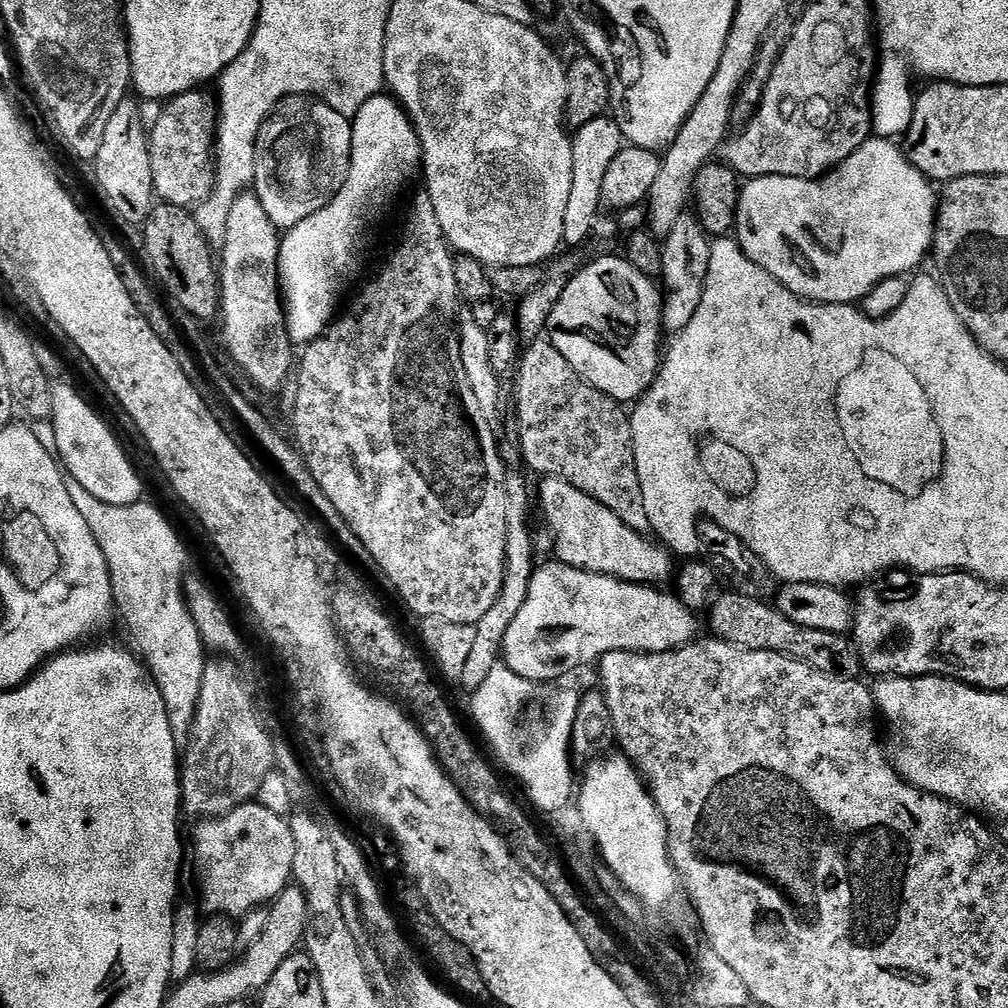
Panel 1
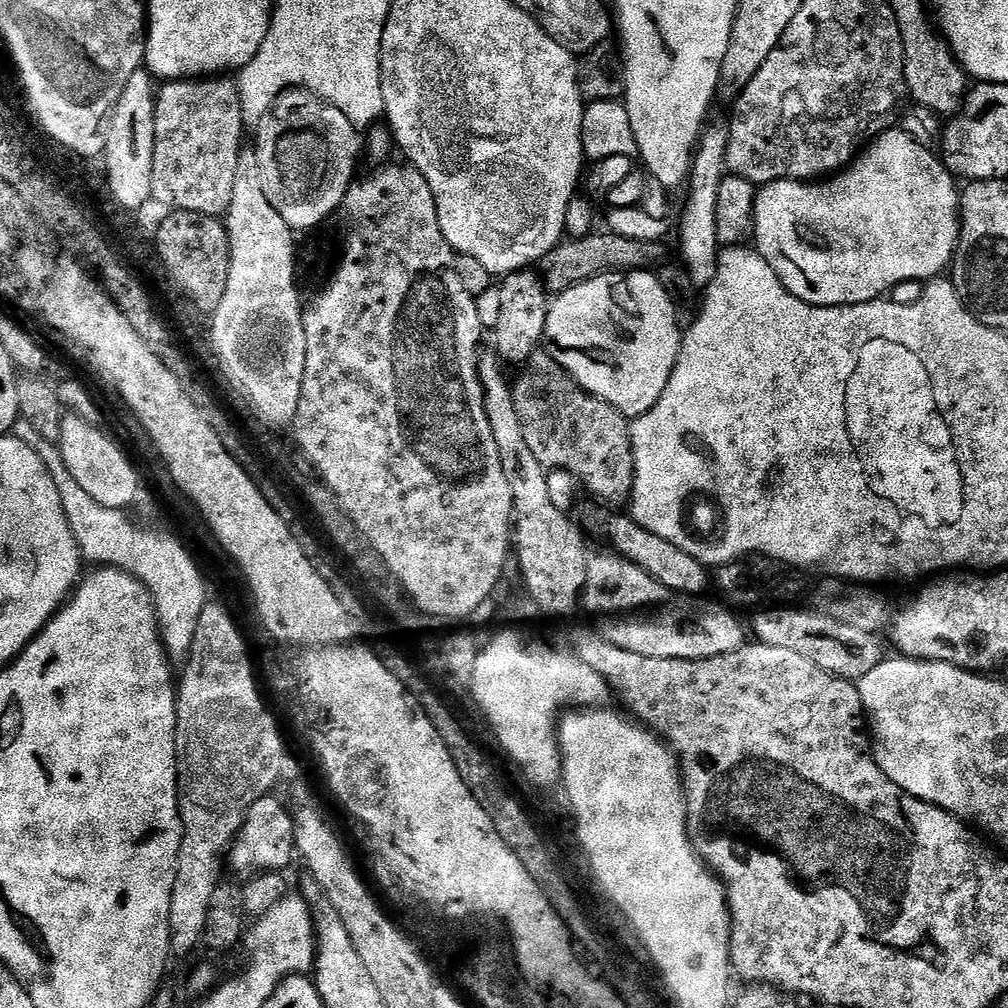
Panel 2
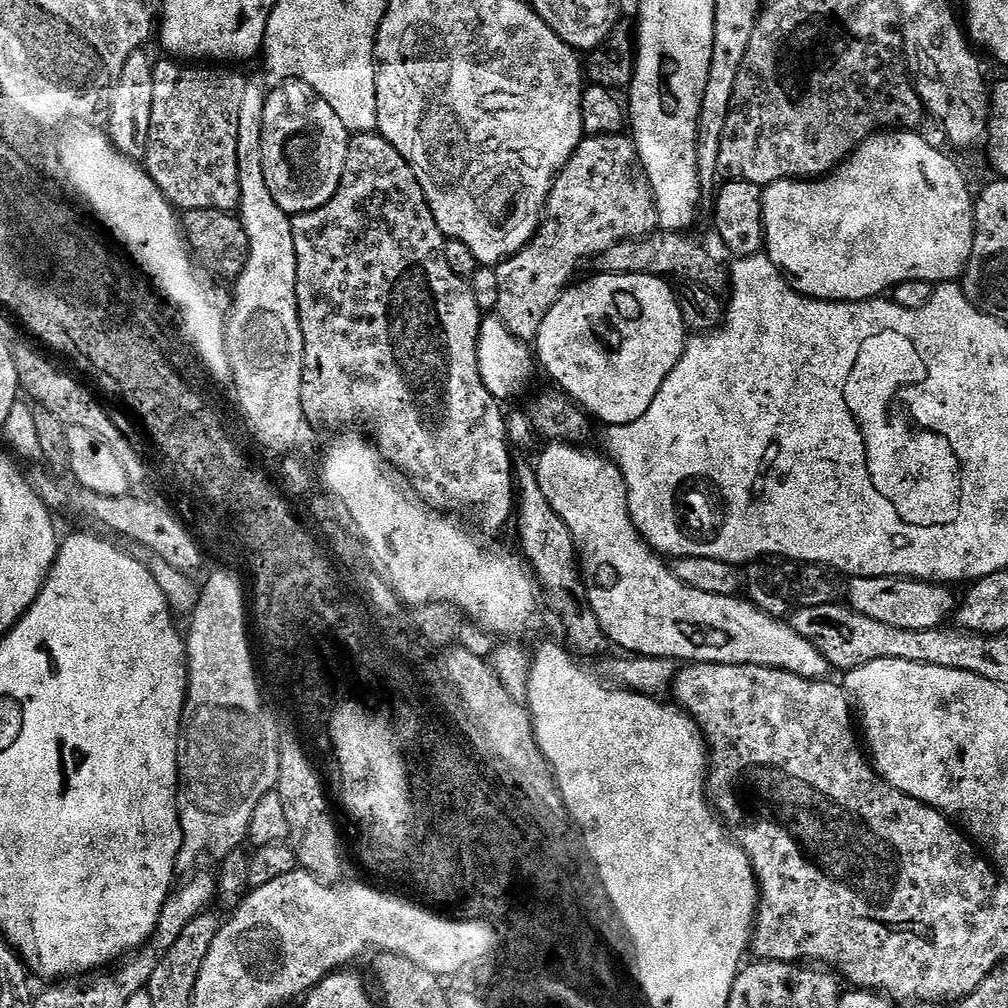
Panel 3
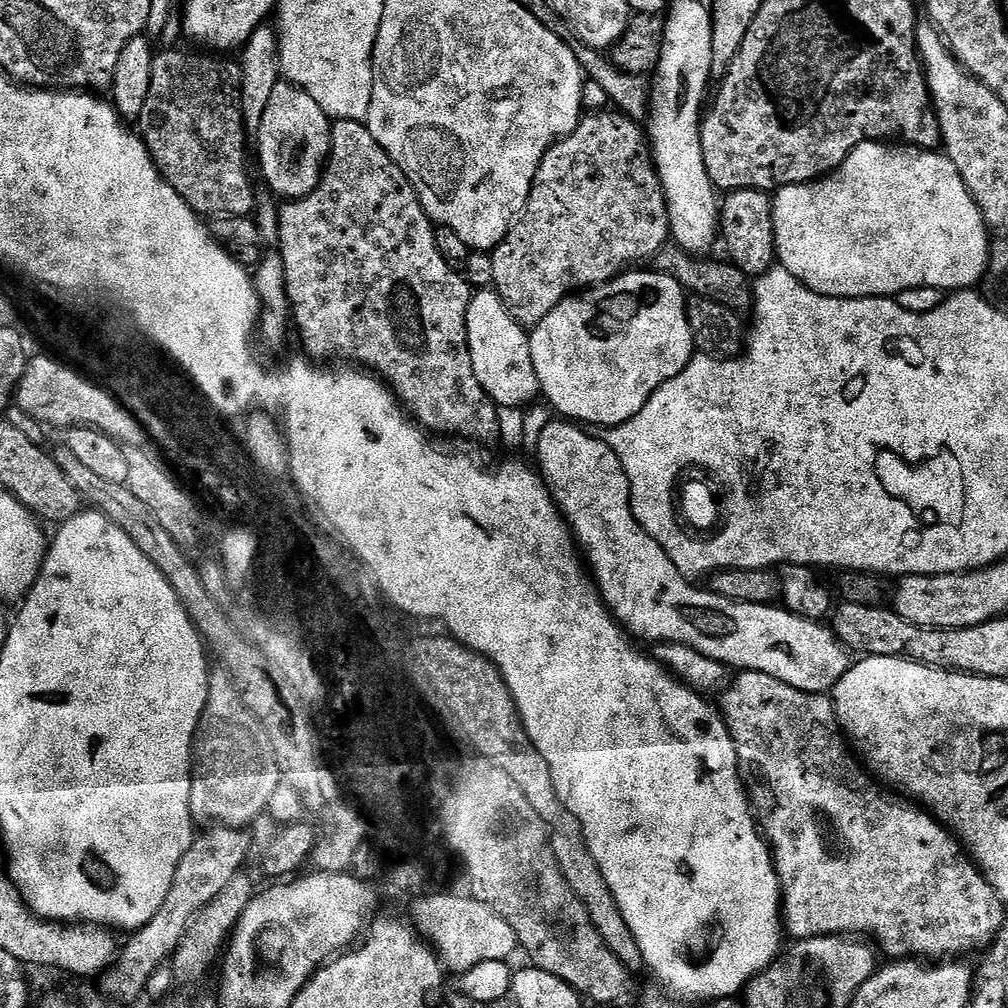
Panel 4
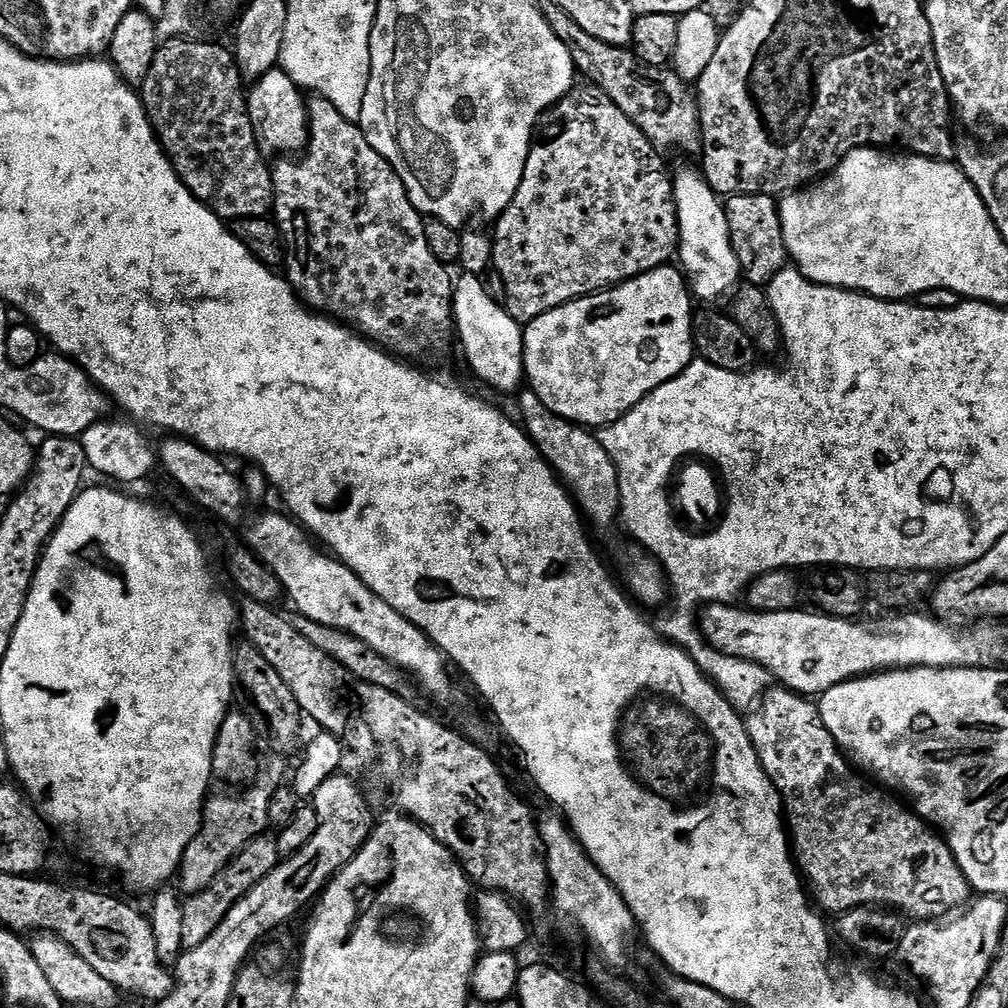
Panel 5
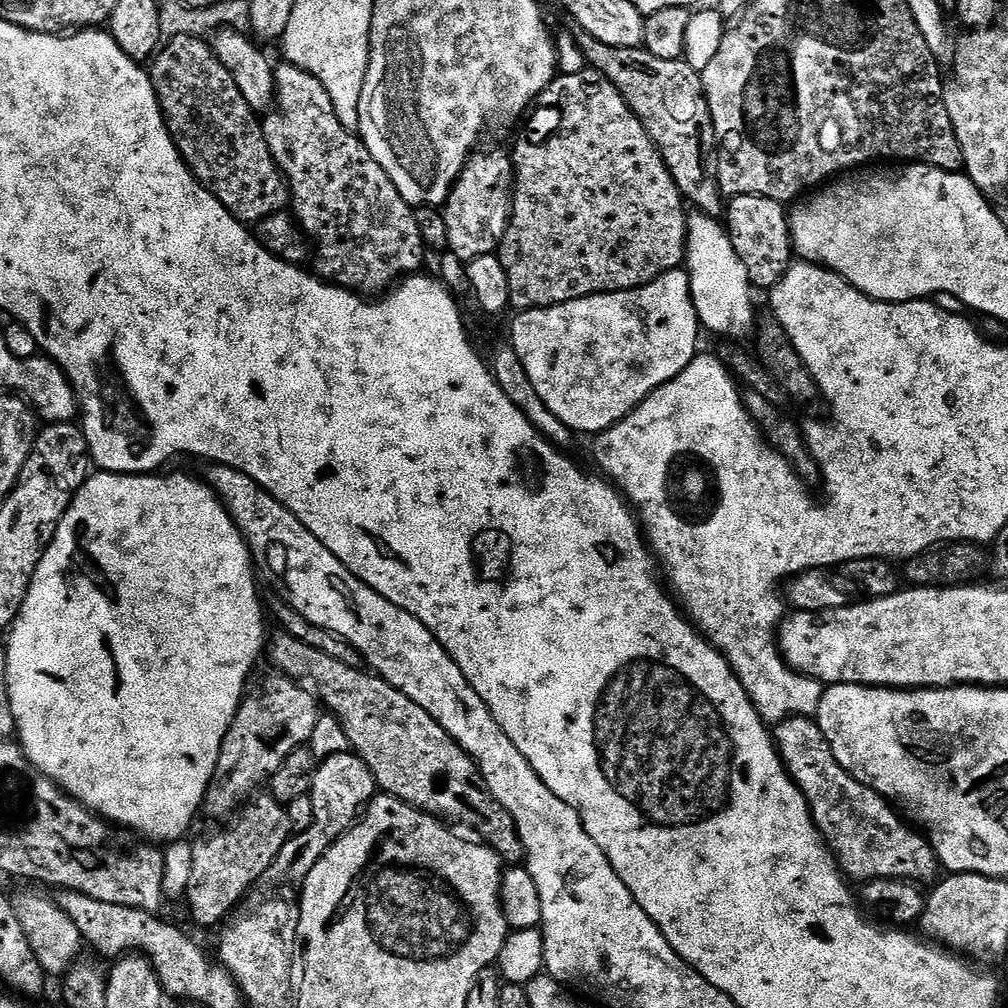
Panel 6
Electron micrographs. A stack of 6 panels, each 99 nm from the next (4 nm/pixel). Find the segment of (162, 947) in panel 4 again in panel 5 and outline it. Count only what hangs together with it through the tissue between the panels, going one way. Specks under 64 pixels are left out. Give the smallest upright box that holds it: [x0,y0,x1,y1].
[178,754,289,893]

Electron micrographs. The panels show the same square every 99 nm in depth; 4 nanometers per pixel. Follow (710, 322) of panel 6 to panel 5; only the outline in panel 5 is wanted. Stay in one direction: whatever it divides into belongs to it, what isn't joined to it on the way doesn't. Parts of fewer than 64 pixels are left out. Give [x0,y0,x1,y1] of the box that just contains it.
[672,168,742,301]

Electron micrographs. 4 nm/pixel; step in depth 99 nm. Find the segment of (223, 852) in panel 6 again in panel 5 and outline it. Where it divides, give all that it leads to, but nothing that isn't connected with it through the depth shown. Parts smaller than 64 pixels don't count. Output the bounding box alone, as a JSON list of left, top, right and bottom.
[183,835,282,948]

